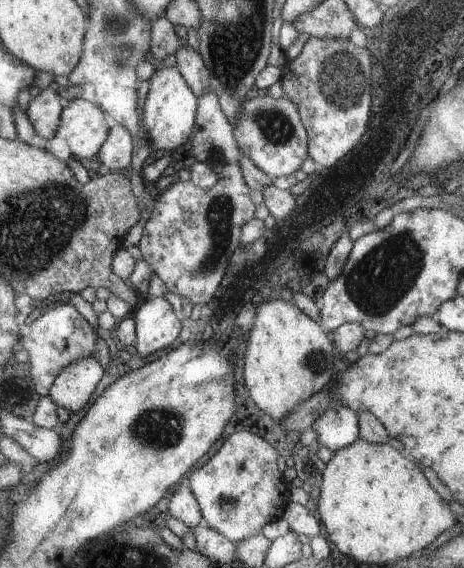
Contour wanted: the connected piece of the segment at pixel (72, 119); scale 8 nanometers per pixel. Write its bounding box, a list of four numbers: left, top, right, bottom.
[55,98,110,158]

